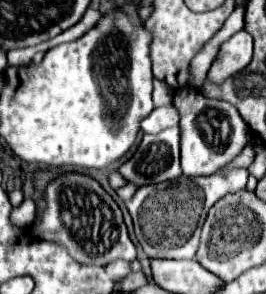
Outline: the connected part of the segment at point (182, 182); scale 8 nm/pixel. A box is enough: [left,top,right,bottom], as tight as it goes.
[126,169,250,259]

